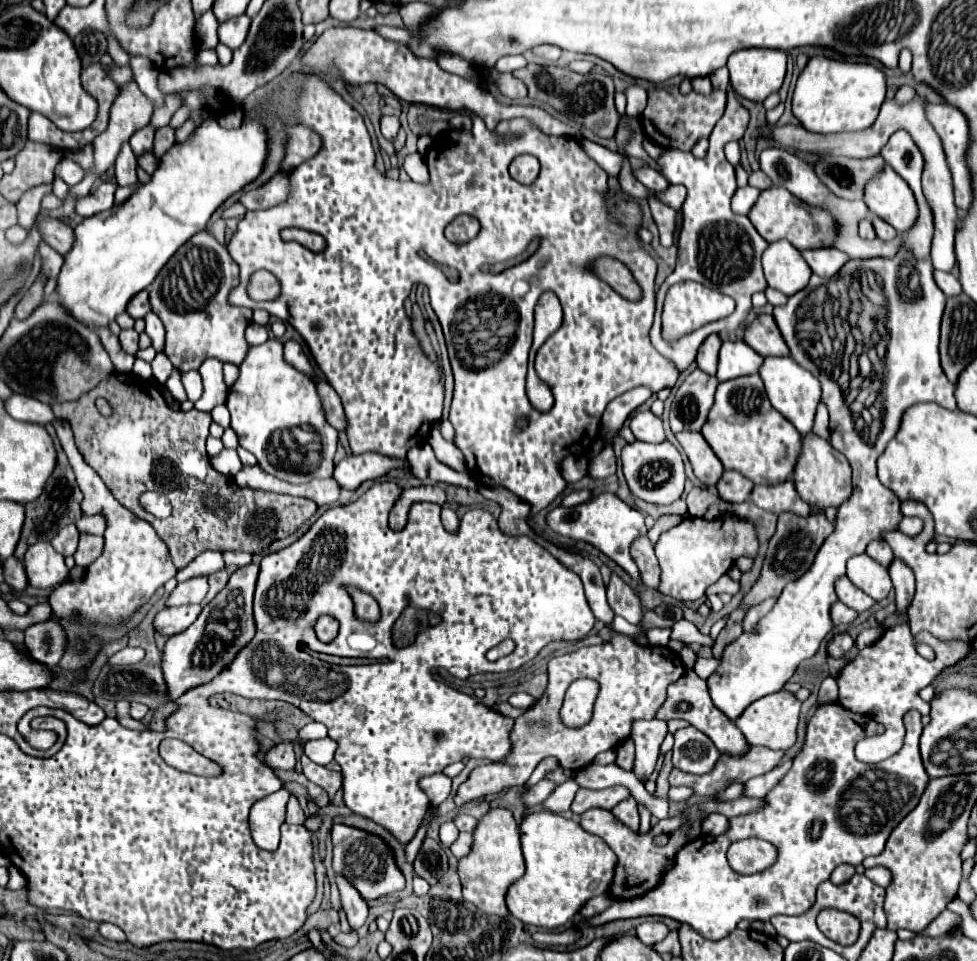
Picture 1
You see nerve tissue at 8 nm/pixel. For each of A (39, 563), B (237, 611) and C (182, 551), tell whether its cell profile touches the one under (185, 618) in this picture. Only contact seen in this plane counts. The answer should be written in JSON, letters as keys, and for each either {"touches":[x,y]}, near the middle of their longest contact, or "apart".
{"A":"apart","B":{"touches":[190,624]},"C":"apart"}

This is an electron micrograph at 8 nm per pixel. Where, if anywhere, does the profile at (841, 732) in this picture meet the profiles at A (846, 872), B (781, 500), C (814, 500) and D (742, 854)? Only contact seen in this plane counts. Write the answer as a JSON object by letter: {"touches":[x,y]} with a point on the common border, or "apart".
{"A":{"touches":[839,865]},"B":"apart","C":"apart","D":{"touches":[752,872]}}

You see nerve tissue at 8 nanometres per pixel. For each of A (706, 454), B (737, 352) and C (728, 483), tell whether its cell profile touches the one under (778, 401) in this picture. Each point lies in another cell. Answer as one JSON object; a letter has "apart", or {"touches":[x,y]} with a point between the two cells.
{"A":"apart","B":{"touches":[760,366]},"C":"apart"}

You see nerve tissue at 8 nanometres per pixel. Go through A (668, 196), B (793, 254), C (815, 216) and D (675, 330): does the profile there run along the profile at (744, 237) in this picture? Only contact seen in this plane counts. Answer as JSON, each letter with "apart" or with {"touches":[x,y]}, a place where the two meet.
{"A":{"touches":[686,192]},"B":{"touches":[762,266]},"C":{"touches":[757,230]},"D":{"touches":[704,324]}}

